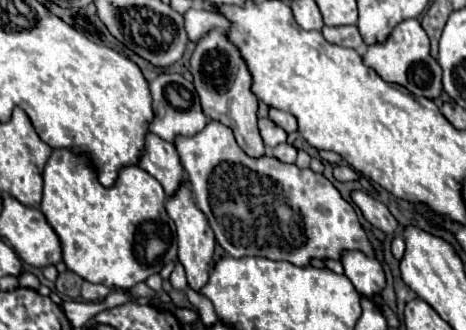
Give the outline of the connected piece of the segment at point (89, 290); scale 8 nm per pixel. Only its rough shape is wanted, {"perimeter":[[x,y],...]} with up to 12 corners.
{"perimeter":[[83,282],[81,296],[87,302],[103,300],[111,290],[103,284]]}

